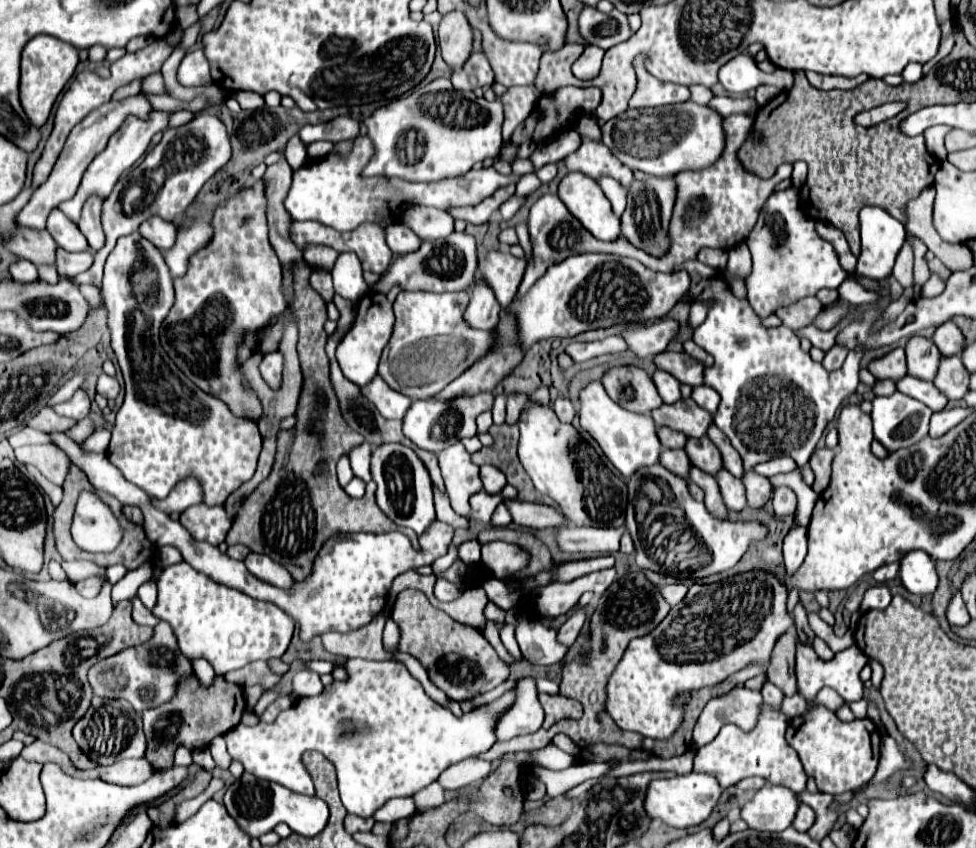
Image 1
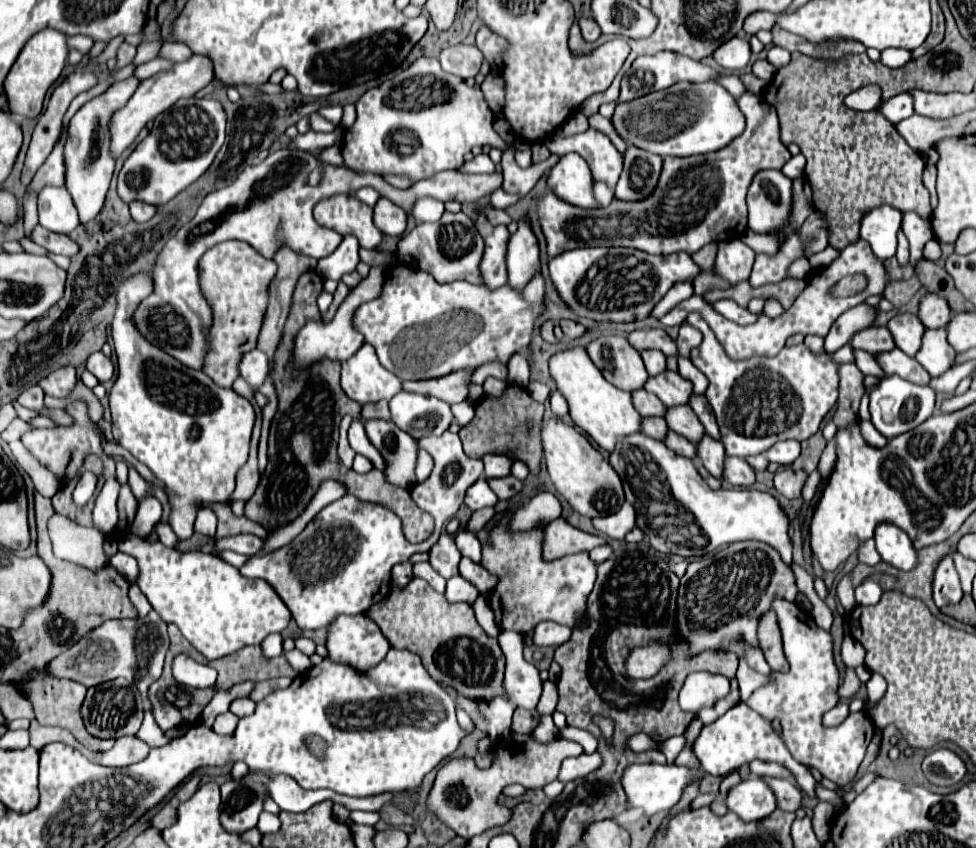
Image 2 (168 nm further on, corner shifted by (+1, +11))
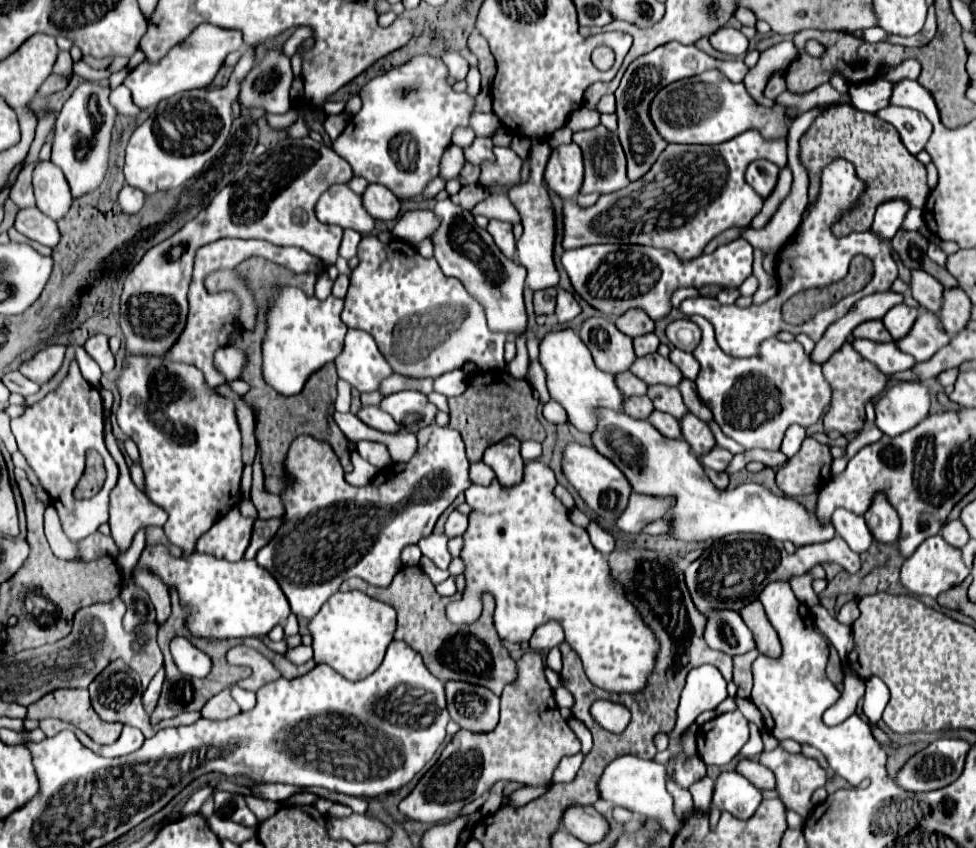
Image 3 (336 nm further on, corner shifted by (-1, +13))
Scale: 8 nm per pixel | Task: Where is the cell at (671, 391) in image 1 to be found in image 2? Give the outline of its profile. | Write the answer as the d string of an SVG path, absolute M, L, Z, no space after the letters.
M645 350L641 354L643 362L645 362L645 368L649 372L649 376L657 376L661 372L667 370L667 362L665 362L665 356L659 354L659 350Z

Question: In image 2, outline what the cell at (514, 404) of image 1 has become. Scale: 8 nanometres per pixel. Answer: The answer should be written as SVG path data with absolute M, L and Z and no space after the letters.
M519 350L511 360L509 360L509 376L507 376L507 382L509 384L515 384L515 386L521 386L521 388L527 388L529 384L529 364L525 360L525 352Z

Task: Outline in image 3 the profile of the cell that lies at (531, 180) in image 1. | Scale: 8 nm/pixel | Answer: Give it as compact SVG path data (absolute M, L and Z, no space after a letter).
M513 136L511 148L525 160L527 158L527 152L529 152L529 144L531 144L531 140L527 136Z

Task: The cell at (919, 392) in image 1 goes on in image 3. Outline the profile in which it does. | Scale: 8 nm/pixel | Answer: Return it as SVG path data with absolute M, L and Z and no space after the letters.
M855 338L851 342L851 346L865 358L869 360L871 364L875 364L883 374L891 376L895 372L903 372L903 370L909 370L915 360L897 350L895 342L887 342L887 344L881 344L881 342L873 342L873 340L867 340L867 338Z

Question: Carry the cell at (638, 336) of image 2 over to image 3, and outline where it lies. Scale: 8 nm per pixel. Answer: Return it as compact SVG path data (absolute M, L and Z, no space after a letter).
M631 308L631 310L627 310L625 314L621 314L617 320L615 320L615 326L623 332L623 334L627 334L627 336L641 336L641 334L645 334L645 332L653 332L653 328L655 328L655 322L649 318L649 316L645 316L645 310L641 310L641 308Z

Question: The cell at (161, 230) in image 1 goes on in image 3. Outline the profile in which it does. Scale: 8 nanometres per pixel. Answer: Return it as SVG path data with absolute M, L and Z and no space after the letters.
M125 184L119 192L119 206L125 214L137 214L143 208L143 200L145 200L145 194L129 184Z

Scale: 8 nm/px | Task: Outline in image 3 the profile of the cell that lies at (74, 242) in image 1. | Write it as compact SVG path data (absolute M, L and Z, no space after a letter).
M51 160L35 162L33 188L35 188L37 208L41 212L45 212L53 220L65 216L65 210L69 210L73 196L63 172L57 166L53 166Z

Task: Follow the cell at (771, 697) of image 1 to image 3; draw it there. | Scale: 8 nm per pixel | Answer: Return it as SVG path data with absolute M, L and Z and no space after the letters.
M711 610L705 624L705 642L713 650L727 652L729 656L745 654L755 648L753 636L735 610Z

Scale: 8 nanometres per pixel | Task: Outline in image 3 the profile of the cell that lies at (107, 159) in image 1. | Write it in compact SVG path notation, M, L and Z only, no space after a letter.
M203 22L183 42L175 44L157 64L141 62L139 66L135 66L127 74L123 84L131 90L133 102L139 108L151 108L151 106L157 106L163 98L169 98L177 92L207 88L213 82L219 68L223 66L227 54L239 48L243 48L243 34L239 30L227 30L227 28L219 28Z

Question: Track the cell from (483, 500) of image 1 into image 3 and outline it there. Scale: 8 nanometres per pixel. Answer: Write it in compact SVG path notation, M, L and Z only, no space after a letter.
M531 460L524 466L522 481L514 487L505 488L495 478L489 486L469 486L465 490L471 514L461 548L461 560L465 564L463 594L469 592L479 598L483 592L491 592L495 596L493 620L501 640L527 642L537 626L555 620L561 624L565 642L579 654L583 670L595 686L617 694L641 692L653 672L659 640L643 622L633 602L627 600L621 582L611 576L609 562L593 548L587 530L569 520L569 510L553 494L555 484L553 470L539 460Z

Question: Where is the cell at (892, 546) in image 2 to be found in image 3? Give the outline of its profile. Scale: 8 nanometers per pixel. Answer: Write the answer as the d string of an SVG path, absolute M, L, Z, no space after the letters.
M877 492L877 496L873 496L869 510L865 512L865 520L867 526L871 530L871 534L885 542L885 544L895 544L897 536L899 536L899 516L897 510L889 504L887 496L883 492Z

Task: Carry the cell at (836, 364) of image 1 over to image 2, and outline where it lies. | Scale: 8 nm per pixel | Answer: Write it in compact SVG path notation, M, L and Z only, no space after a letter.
M859 304L847 312L841 314L841 318L835 320L835 324L831 326L829 334L825 336L825 352L837 352L841 346L849 344L849 340L853 338L855 332L869 328L871 322L875 320L875 308L867 306L867 304Z

